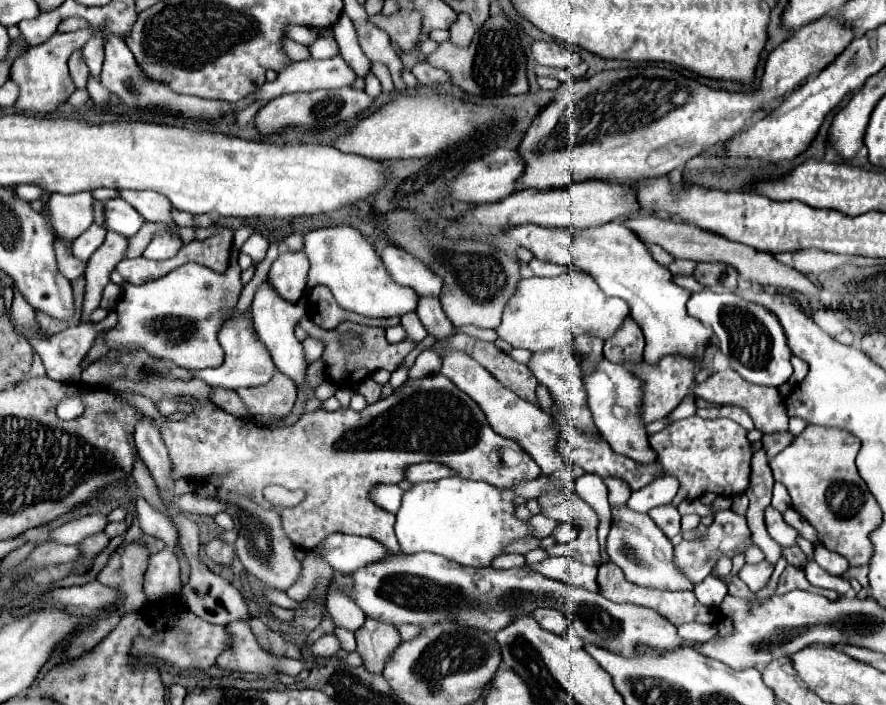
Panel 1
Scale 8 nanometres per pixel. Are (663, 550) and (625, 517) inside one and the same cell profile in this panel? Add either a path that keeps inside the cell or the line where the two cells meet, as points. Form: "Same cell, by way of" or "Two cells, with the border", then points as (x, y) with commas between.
Same cell, by way of (654, 535)

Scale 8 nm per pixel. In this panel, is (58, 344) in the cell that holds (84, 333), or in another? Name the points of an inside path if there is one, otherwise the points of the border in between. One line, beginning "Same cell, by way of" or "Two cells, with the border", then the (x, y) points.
Same cell, by way of (68, 333)

